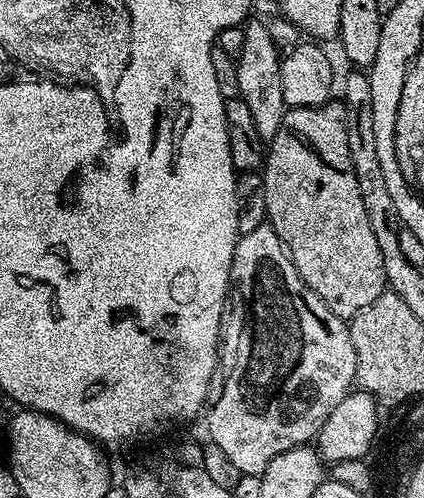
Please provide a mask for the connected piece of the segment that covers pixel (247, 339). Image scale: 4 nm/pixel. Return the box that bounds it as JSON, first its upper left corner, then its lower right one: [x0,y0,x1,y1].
[203,224,357,476]

